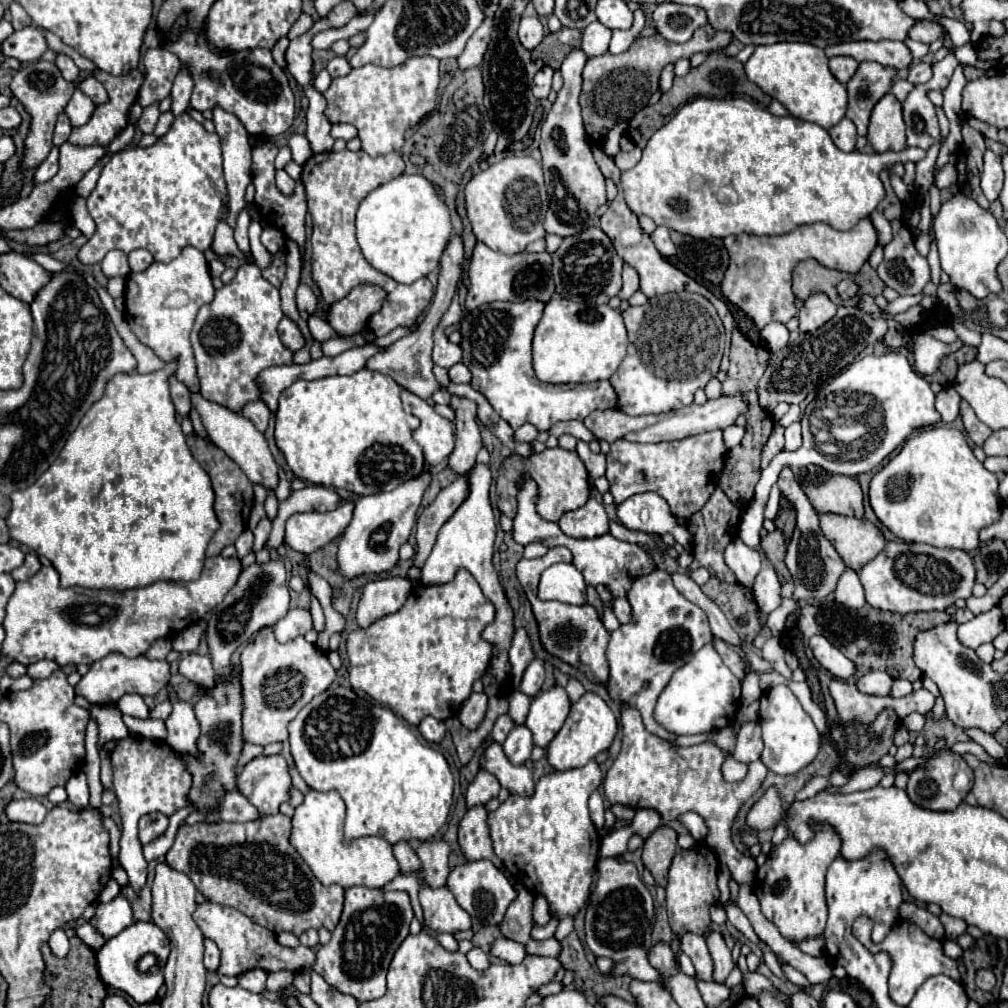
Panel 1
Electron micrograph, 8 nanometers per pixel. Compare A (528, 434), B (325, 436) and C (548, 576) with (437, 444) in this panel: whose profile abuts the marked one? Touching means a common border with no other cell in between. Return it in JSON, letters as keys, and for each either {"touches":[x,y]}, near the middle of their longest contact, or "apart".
{"A":"apart","B":{"touches":[421,447]},"C":"apart"}

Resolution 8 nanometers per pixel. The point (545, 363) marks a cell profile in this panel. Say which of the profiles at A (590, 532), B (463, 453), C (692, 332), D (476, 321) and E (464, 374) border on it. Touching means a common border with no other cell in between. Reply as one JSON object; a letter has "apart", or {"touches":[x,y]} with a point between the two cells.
{"A":"apart","B":"apart","C":{"touches":[627,345]},"D":{"touches":[533,365]},"E":"apart"}

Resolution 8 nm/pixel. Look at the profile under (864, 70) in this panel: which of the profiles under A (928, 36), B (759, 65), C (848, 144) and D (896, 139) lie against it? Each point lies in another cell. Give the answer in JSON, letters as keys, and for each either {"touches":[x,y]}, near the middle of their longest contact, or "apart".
{"A":"apart","B":{"touches":[847,100]},"C":{"touches":[853,124]},"D":{"touches":[871,111]}}

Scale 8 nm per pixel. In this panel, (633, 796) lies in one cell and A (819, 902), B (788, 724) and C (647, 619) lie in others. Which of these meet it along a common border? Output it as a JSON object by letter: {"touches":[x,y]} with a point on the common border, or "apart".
{"A":{"touches":[755,876]},"B":{"touches":[764,764]},"C":{"touches":[644,722]}}

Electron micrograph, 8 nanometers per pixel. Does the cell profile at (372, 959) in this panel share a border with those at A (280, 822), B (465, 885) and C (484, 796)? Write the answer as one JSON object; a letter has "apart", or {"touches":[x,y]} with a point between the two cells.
{"A":{"touches":[341,911]},"B":"apart","C":"apart"}

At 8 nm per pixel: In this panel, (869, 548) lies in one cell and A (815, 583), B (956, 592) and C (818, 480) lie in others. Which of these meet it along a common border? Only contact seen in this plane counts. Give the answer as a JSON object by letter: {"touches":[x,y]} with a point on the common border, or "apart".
{"A":{"touches":[831,542]},"B":{"touches":[872,558]},"C":{"touches":[842,514]}}

